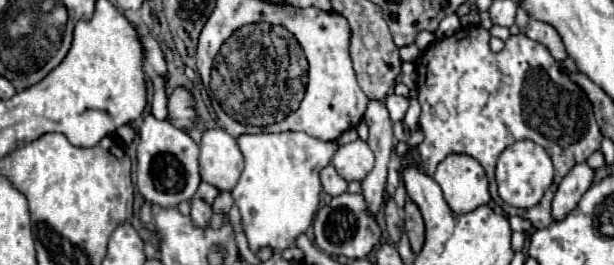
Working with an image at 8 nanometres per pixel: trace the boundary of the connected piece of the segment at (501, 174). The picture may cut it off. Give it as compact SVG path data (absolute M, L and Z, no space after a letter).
M515 141L509 149L505 149L497 161L497 185L499 195L513 207L533 207L539 203L543 193L549 189L553 181L553 165L541 145L533 141Z

